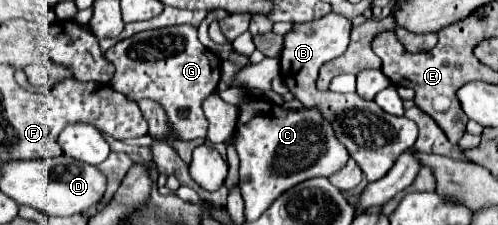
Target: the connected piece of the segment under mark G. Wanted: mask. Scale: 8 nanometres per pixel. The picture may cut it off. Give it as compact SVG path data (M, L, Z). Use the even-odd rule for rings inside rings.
M183 24L165 30L139 32L111 46L105 52L105 58L115 64L113 86L121 86L113 90L123 92L131 100L151 98L163 104L167 118L173 124L173 130L181 136L181 140L207 136L209 122L203 112L203 100L211 92L215 92L221 80L221 60L199 42L197 28ZM147 76L149 76L149 88L137 88L139 84L145 82ZM181 110L185 110L183 116L179 116Z

